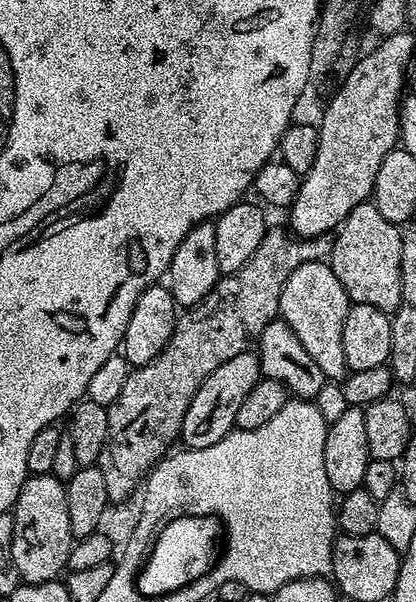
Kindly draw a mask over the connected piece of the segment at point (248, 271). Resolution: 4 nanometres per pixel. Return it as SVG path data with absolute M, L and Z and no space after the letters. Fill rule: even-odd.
M271 227L264 234L264 242L256 246L256 254L252 254L252 258L248 258L248 262L244 262L240 270L223 275L205 300L201 300L193 308L185 309L175 319L174 333L161 354L152 362L137 365L130 371L128 382L124 382L124 390L120 390L120 398L116 398L116 402L112 402L106 409L108 430L112 430L112 434L108 434L96 465L100 474L104 474L104 486L108 486L108 498L111 502L126 500L134 491L137 493L150 469L175 447L182 435L184 414L188 414L188 406L192 403L192 398L196 398L196 390L200 390L204 378L208 378L208 374L212 374L216 366L224 366L228 358L236 358L236 354L247 351L249 344L246 343L249 340L251 343L255 333L262 332L264 326L268 326L268 322L278 316L280 294L284 290L284 282L288 282L288 274L292 274L292 270L296 270L296 266L304 262L325 261L331 247L329 235L295 238L289 231L281 232L280 229Z

